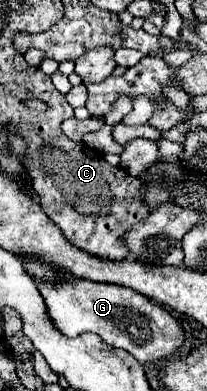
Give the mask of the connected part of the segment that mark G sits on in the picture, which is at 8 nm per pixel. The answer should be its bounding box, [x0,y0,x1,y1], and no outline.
[38,279,184,365]

